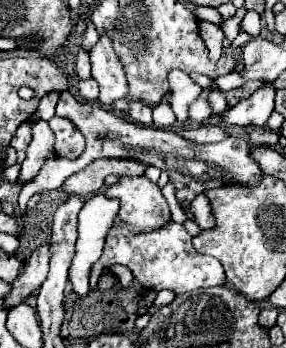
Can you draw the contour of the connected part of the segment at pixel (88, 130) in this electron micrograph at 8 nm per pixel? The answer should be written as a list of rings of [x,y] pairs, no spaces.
[[[70,91],[60,93],[55,115],[74,123],[74,127],[86,137],[86,151],[80,159],[69,160],[58,156],[47,159],[42,165],[38,177],[22,186],[18,199],[20,208],[18,217],[25,223],[27,222],[27,203],[36,191],[58,189],[74,171],[82,171],[94,159],[134,159],[138,163],[150,163],[150,165],[170,173],[170,181],[174,183],[180,201],[192,201],[198,193],[208,191],[212,187],[222,187],[228,183],[256,185],[262,179],[262,171],[256,167],[256,161],[250,159],[248,143],[240,137],[228,137],[220,143],[198,145],[194,141],[184,139],[176,131],[140,127],[120,115],[114,115],[110,109],[78,101]]]

